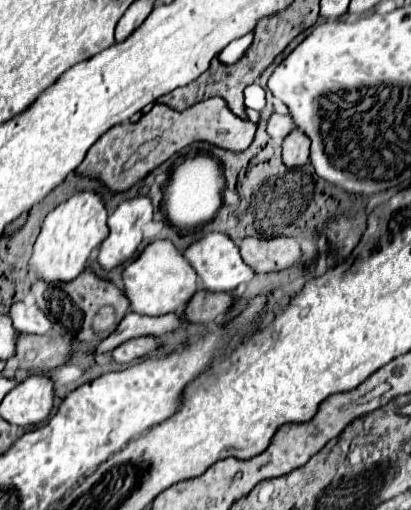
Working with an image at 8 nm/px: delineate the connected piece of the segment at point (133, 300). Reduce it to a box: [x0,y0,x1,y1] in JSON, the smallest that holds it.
[122,240,198,316]

